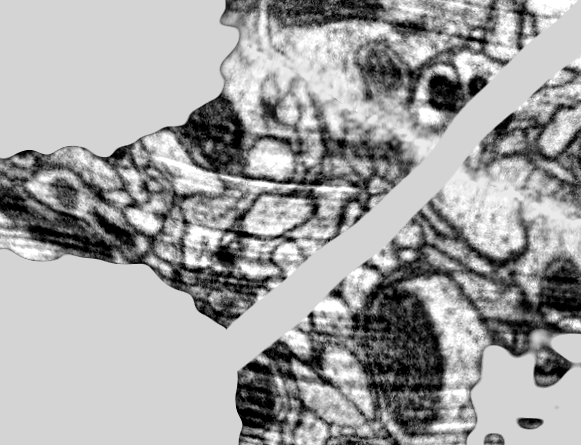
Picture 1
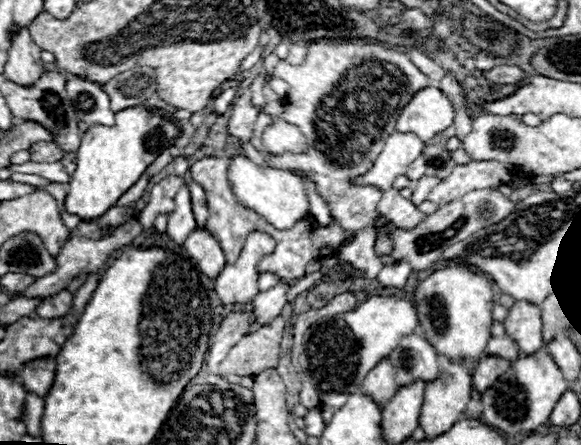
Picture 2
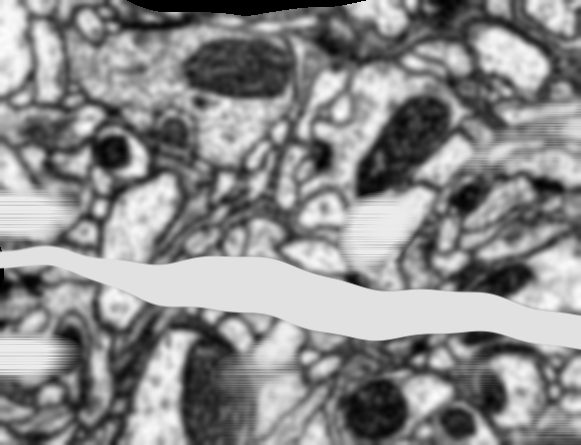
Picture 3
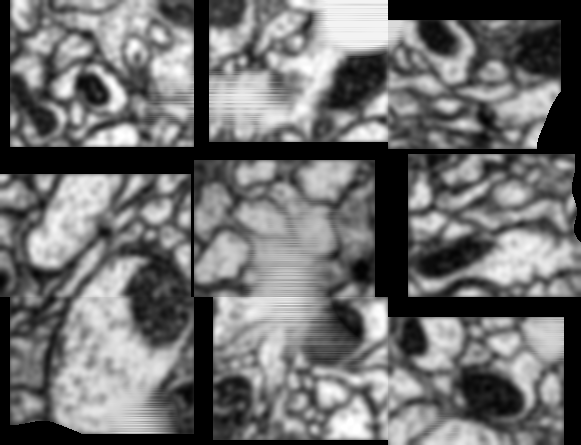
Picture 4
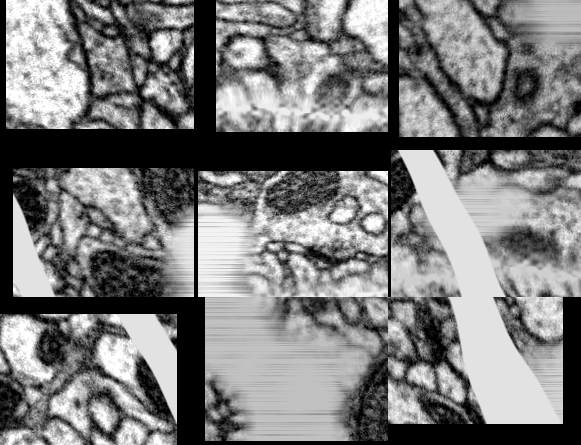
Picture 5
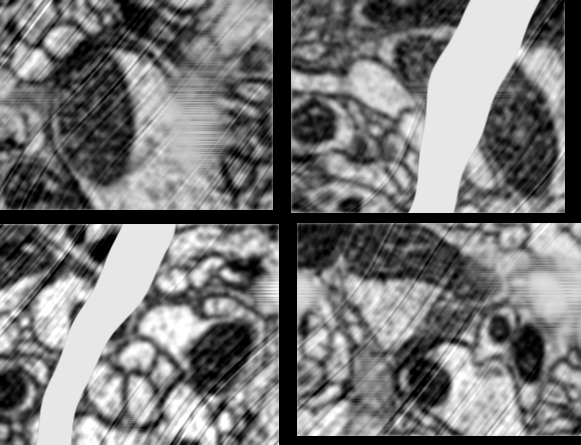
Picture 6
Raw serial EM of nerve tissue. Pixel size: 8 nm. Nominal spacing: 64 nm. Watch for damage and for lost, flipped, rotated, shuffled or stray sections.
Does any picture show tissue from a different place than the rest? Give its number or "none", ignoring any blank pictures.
none

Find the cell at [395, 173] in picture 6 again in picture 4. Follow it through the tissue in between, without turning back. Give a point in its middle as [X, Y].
[421, 197]

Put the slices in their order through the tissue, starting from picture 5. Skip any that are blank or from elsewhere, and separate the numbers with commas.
5, 4, 3, 1, 2, 6

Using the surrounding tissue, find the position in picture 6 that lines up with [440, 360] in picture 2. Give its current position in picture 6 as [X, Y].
[111, 364]

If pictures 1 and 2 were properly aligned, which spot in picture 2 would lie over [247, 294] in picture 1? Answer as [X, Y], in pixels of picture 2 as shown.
[301, 289]

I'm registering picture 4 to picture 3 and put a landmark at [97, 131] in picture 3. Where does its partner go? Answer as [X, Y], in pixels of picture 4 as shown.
[75, 66]

